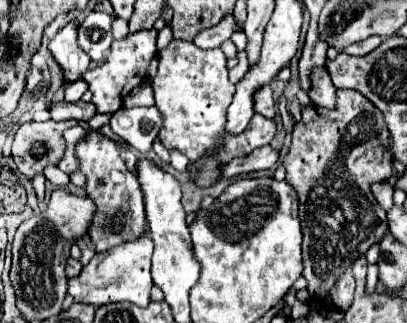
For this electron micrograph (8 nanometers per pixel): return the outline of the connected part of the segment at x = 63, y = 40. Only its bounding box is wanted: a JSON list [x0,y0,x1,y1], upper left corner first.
[48,22,90,84]

